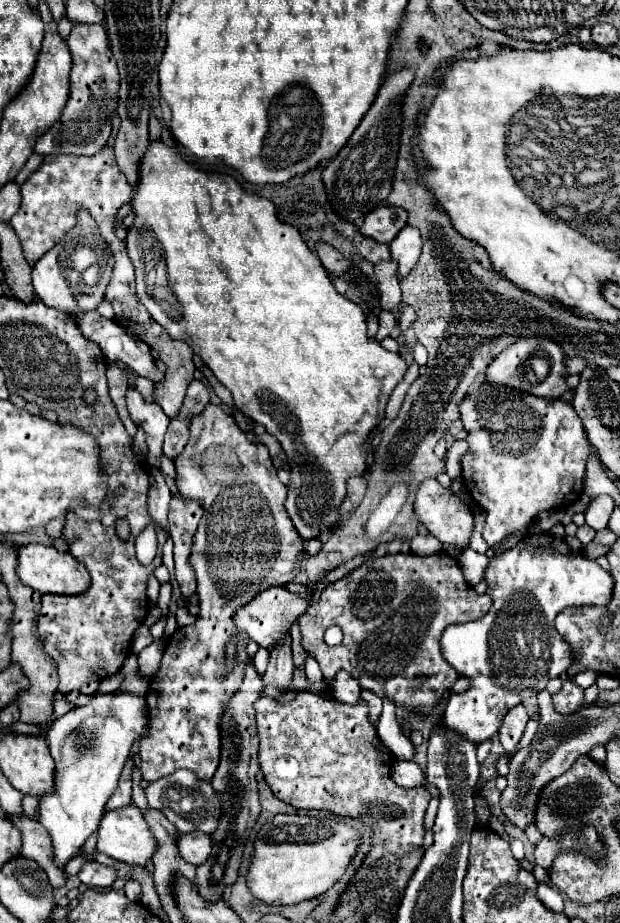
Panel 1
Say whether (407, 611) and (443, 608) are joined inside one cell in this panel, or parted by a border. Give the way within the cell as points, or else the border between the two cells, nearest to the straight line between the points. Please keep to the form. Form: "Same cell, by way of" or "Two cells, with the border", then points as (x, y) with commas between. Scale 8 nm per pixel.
Same cell, by way of (425, 609)

